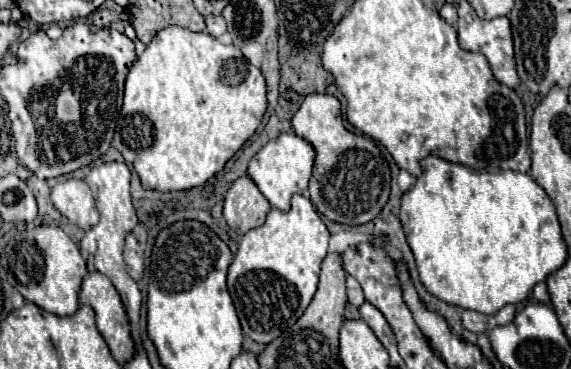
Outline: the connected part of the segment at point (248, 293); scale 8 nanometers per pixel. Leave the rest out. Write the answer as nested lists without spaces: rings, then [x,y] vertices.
[[[301,194],[291,198],[289,212],[279,212],[277,208],[269,210],[265,224],[249,230],[241,238],[239,250],[229,266],[227,288],[243,334],[259,344],[269,344],[299,320],[317,290],[327,244],[327,226],[315,212],[311,200]]]

